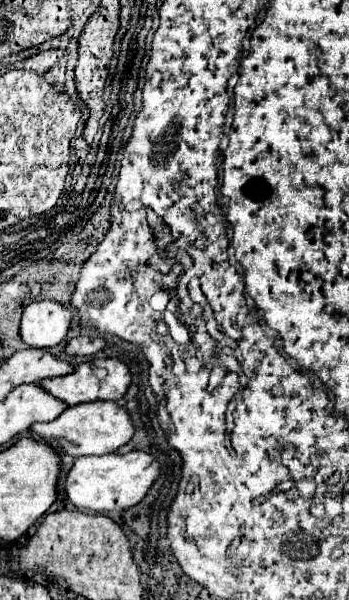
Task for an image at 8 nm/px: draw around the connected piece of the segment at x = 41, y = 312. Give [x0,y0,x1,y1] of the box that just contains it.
[19,300,71,348]

